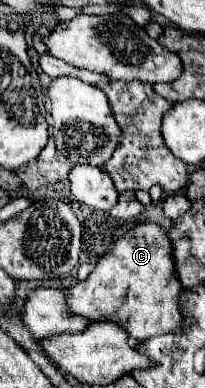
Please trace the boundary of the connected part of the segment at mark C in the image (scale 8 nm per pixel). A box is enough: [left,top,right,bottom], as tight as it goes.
[67,222,183,342]

